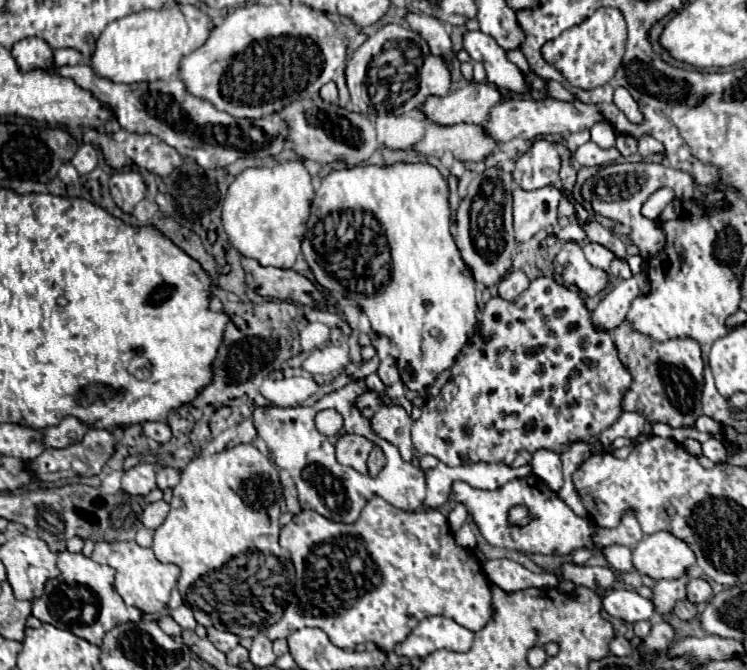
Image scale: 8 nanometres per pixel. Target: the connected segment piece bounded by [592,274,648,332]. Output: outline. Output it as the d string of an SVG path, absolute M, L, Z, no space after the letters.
M634 274L628 280L622 280L612 292L608 292L598 308L592 312L592 324L596 330L614 332L630 310L630 304L636 296L648 292L648 280L644 274Z

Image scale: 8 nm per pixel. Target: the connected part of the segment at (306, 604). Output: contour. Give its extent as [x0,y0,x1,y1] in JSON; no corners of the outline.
[266,498,492,652]

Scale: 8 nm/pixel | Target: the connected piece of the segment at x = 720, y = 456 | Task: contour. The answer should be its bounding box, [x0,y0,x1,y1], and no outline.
[702,438,728,464]

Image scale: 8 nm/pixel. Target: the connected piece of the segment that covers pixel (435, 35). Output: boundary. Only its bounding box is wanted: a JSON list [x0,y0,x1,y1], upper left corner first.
[406,12,454,64]

